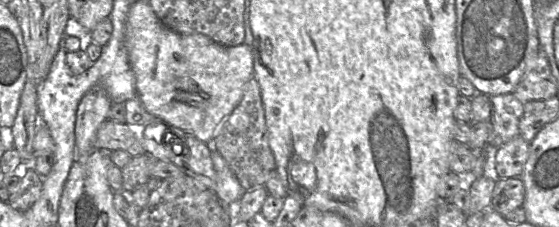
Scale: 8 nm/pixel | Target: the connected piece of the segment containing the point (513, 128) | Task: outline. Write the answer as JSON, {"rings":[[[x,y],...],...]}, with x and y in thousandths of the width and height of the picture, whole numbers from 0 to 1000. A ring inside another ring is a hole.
{"rings":[[[919,410],[877,423],[880,454],[880,581],[875,639],[887,652],[930,590],[928,542],[939,458]]]}

